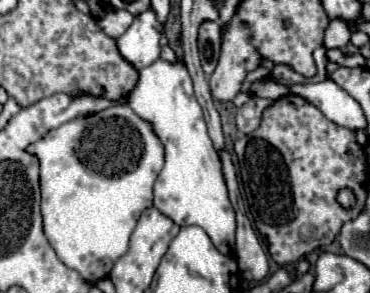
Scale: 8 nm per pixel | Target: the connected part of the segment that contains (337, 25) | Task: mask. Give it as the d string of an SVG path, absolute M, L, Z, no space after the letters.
M333 18L329 22L329 28L325 30L325 46L327 48L345 48L345 44L349 44L349 36L351 28L349 22Z

